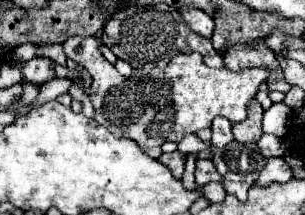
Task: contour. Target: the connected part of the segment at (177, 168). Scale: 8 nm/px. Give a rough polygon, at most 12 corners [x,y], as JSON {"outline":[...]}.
{"outline":[[182,152],[162,154],[160,162],[180,180],[186,164]]}

